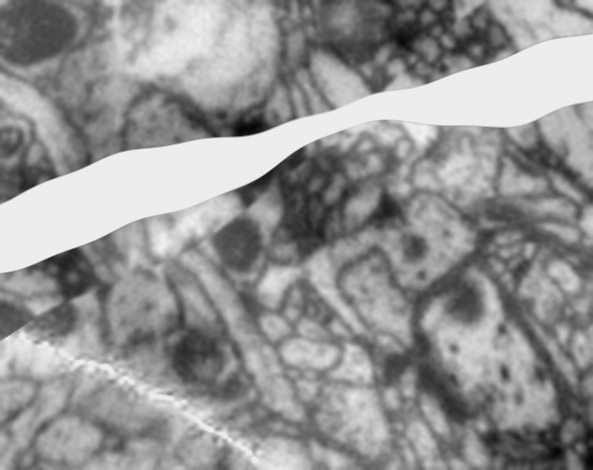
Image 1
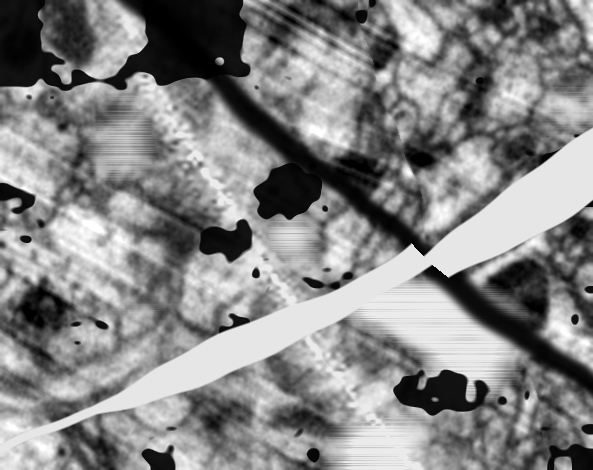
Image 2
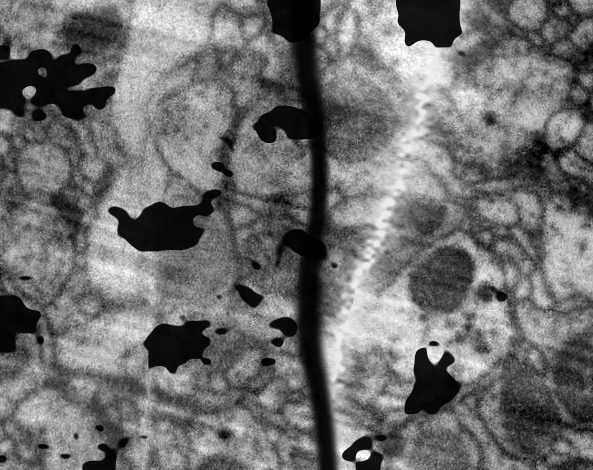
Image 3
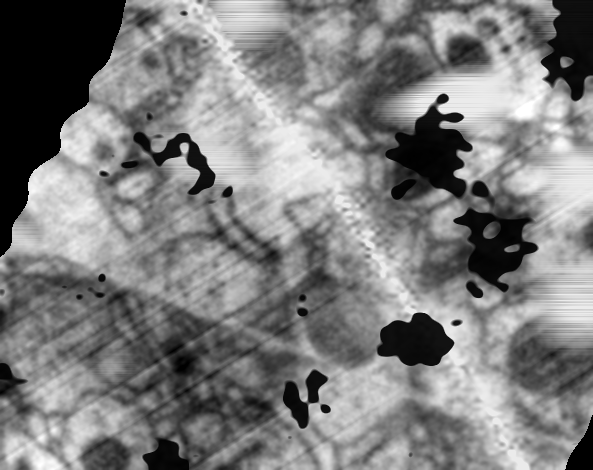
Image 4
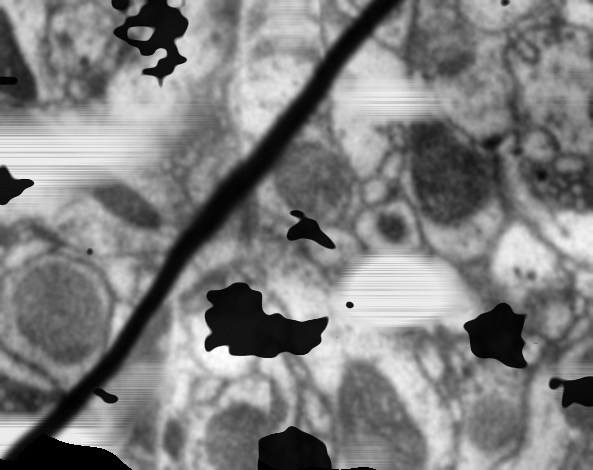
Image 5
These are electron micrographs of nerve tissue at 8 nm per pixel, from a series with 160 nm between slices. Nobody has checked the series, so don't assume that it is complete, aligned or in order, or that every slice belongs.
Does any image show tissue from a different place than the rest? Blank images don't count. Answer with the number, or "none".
none

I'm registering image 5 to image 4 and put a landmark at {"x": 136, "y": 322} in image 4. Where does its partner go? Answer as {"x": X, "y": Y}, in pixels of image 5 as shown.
{"x": 205, "y": 42}

